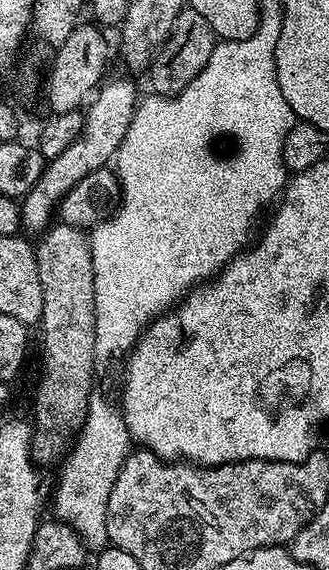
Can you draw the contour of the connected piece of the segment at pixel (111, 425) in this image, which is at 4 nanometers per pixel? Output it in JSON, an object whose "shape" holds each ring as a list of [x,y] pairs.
{"shape":[[[101,393],[91,395],[90,412],[61,464],[58,488],[54,491],[54,511],[58,514],[55,516],[68,524],[87,548],[107,546],[108,497],[112,497],[112,485],[116,485],[116,477],[120,477],[120,469],[131,450],[132,440],[124,425],[121,406],[115,400],[113,403],[105,399]]]}

